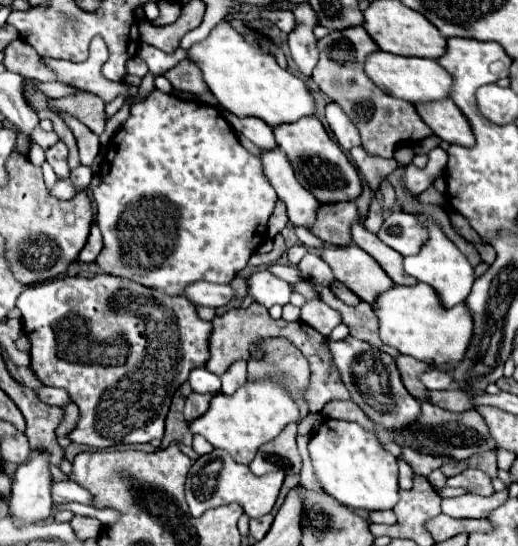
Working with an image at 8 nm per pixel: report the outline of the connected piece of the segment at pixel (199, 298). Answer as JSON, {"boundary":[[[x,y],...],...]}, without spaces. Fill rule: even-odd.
{"boundary":[[[191,283],[185,287],[183,293],[189,301],[193,301],[195,305],[205,305],[205,307],[221,307],[227,305],[233,297],[233,291],[229,285],[215,285],[215,283]]]}

